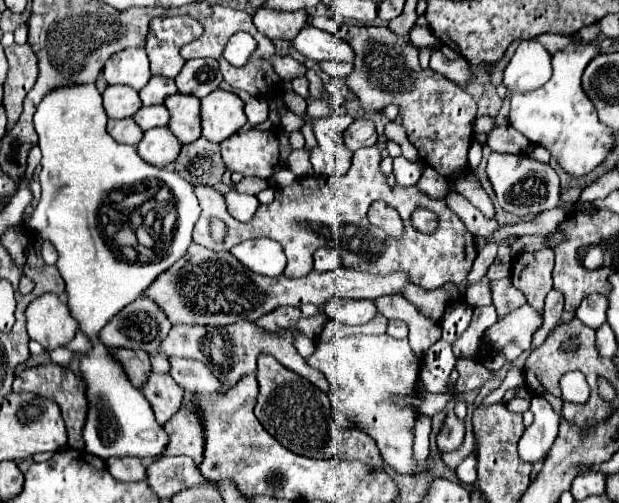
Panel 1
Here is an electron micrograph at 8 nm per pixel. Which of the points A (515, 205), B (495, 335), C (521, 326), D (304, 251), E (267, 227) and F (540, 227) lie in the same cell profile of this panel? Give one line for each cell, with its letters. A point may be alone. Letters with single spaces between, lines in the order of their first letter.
A
B C
D E
F

